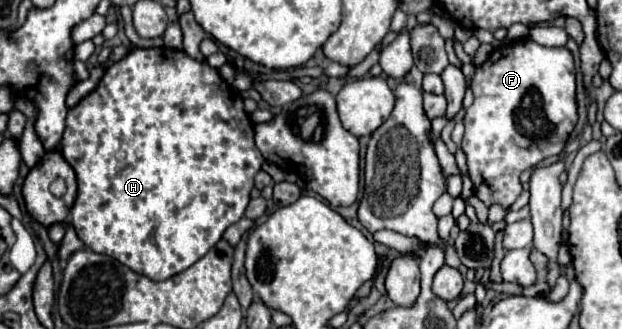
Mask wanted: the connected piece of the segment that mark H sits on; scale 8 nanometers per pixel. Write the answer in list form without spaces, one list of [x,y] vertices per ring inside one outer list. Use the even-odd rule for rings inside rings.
[[[133,48],[129,54],[111,64],[97,88],[87,94],[77,106],[69,108],[67,114],[67,128],[61,142],[63,158],[71,164],[71,168],[77,174],[77,198],[71,206],[71,224],[77,232],[77,236],[83,240],[87,248],[91,248],[97,254],[107,254],[127,268],[131,268],[137,274],[143,274],[151,280],[167,280],[189,266],[193,266],[199,258],[203,258],[223,236],[223,232],[239,222],[239,218],[245,214],[245,208],[249,204],[249,192],[253,188],[253,178],[261,170],[263,156],[255,146],[253,140],[253,122],[251,116],[243,108],[241,94],[229,84],[223,82],[219,70],[211,68],[207,62],[199,62],[185,54],[183,50],[171,50],[171,48]]]

